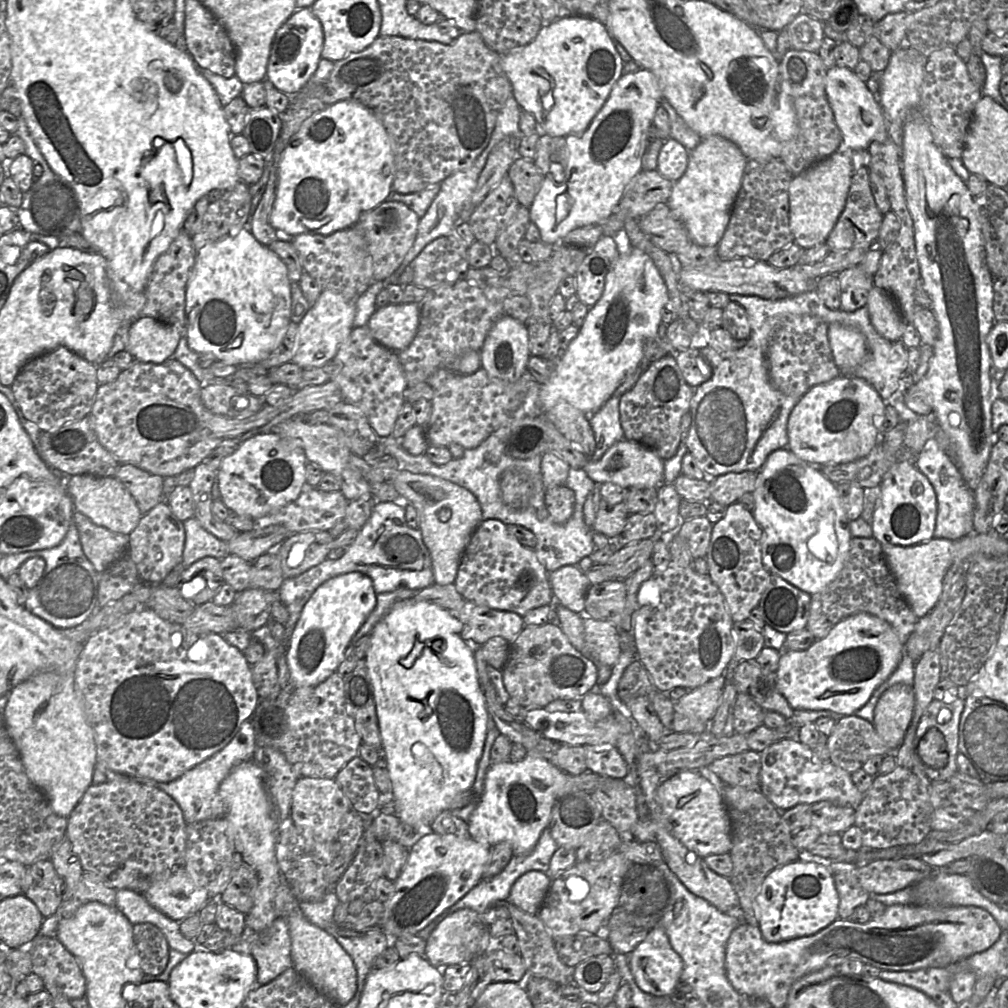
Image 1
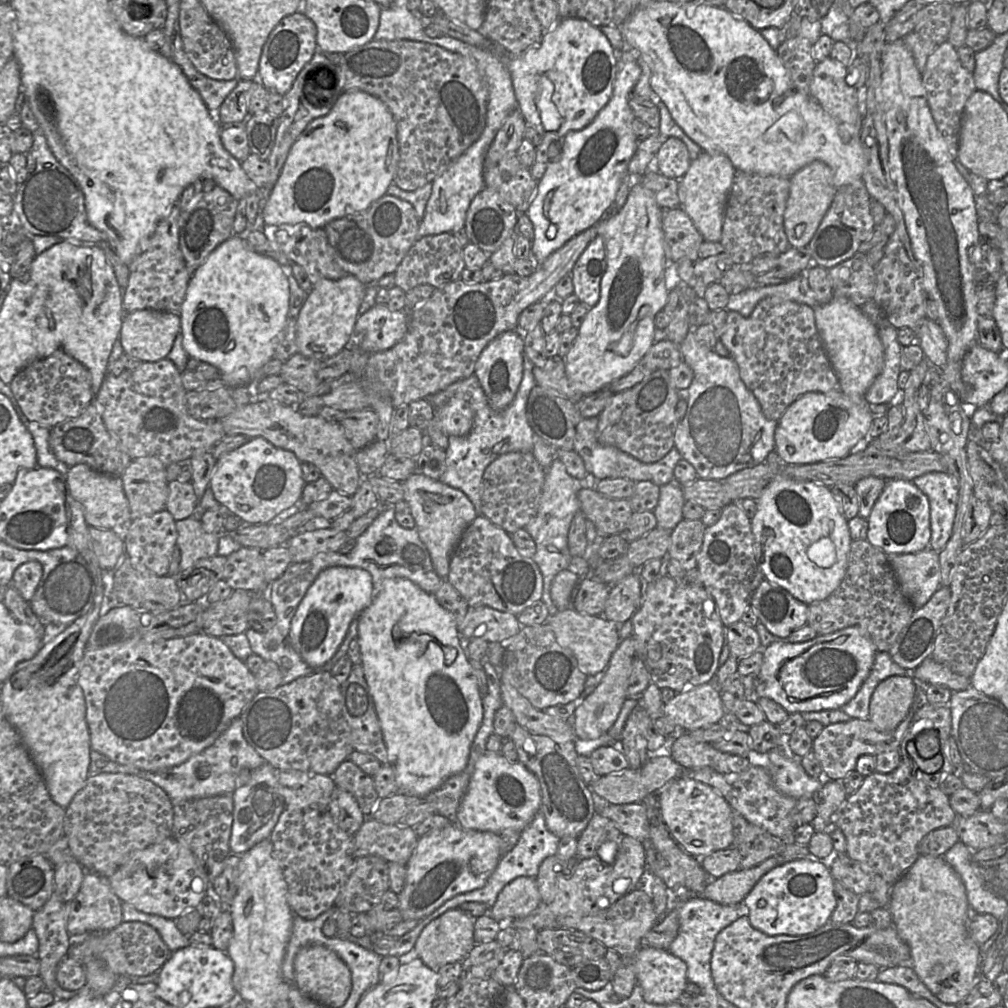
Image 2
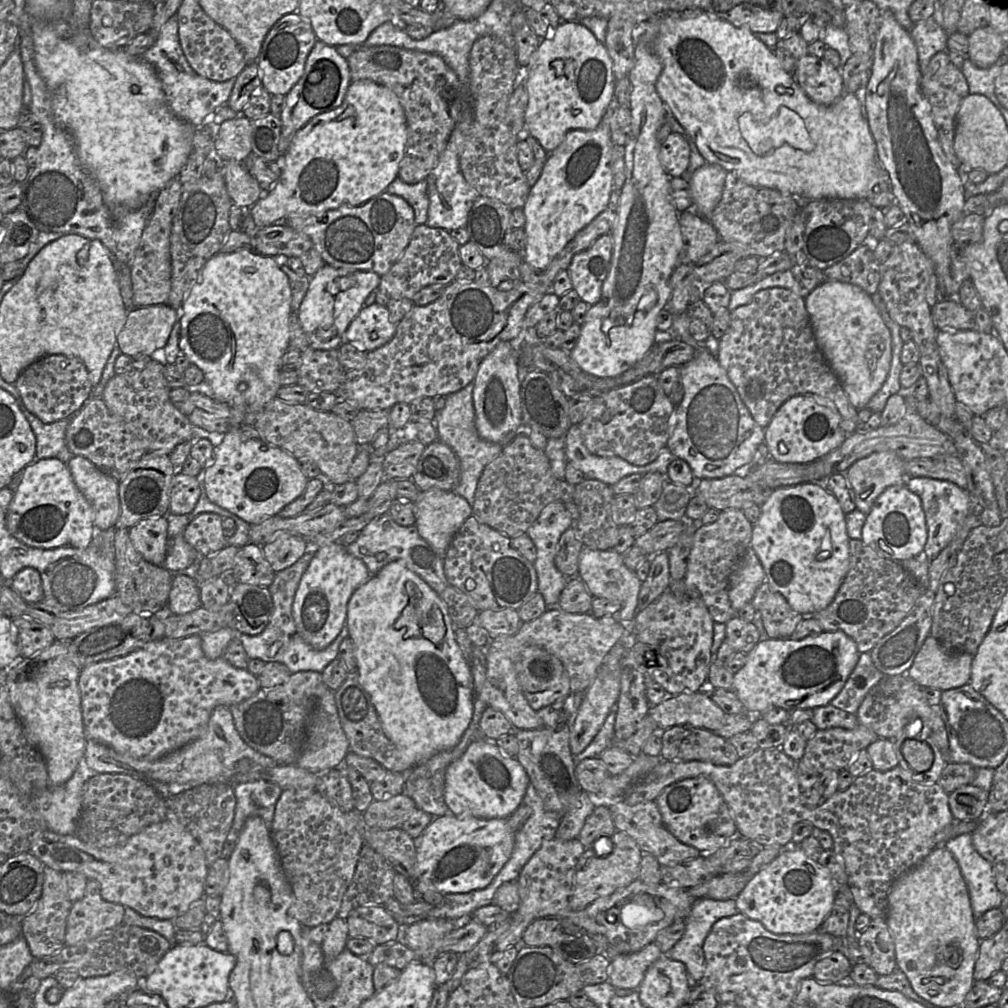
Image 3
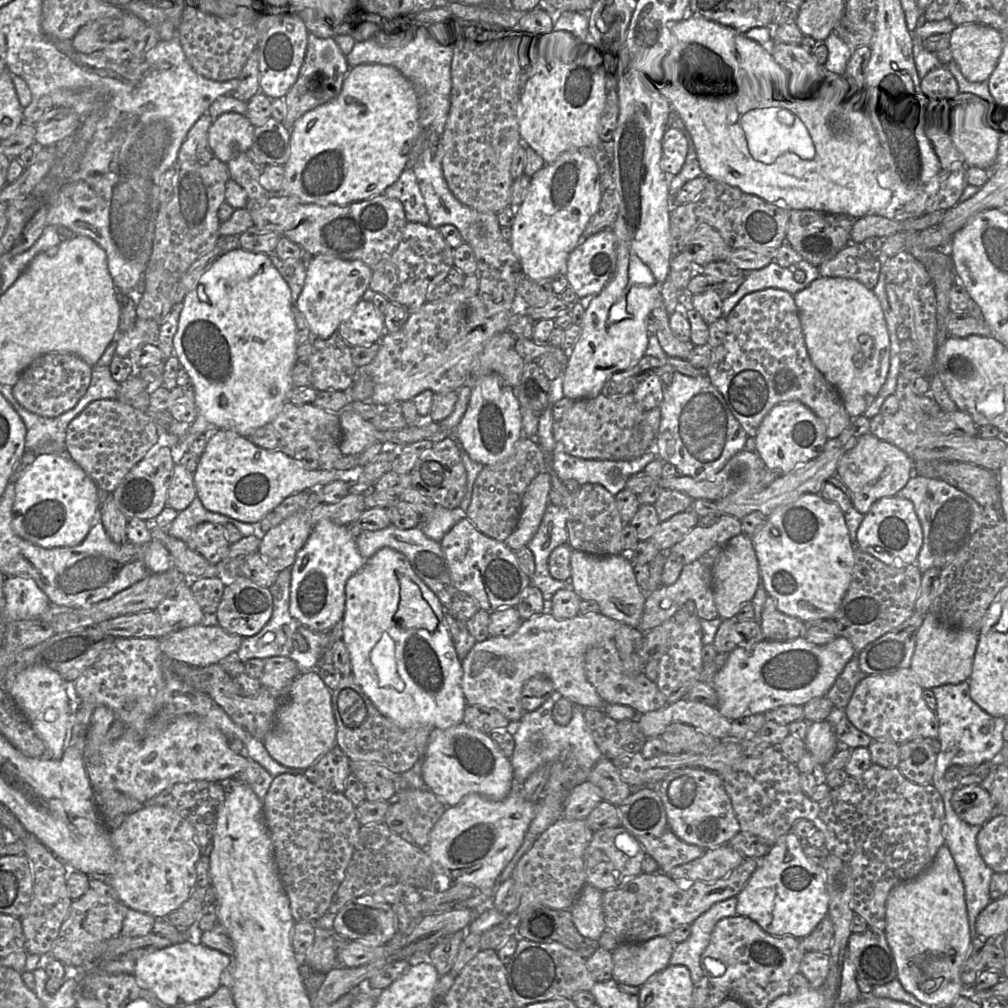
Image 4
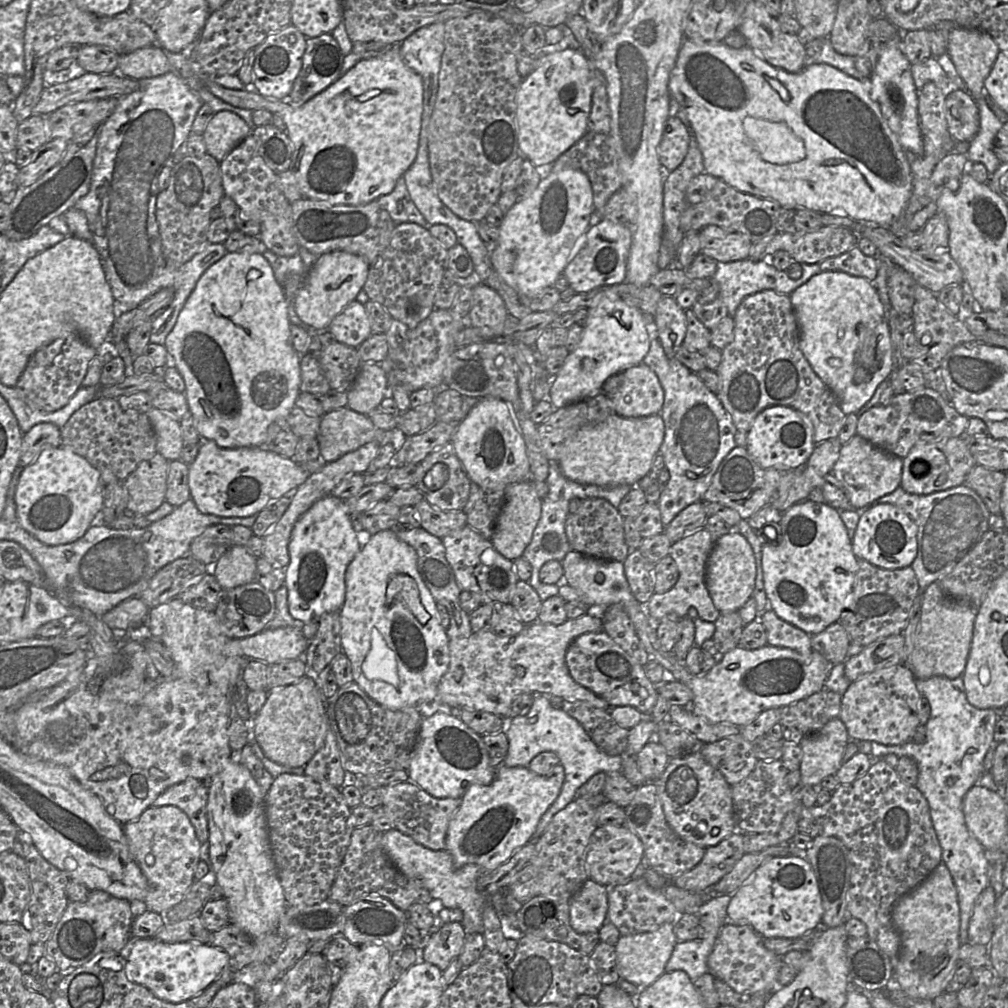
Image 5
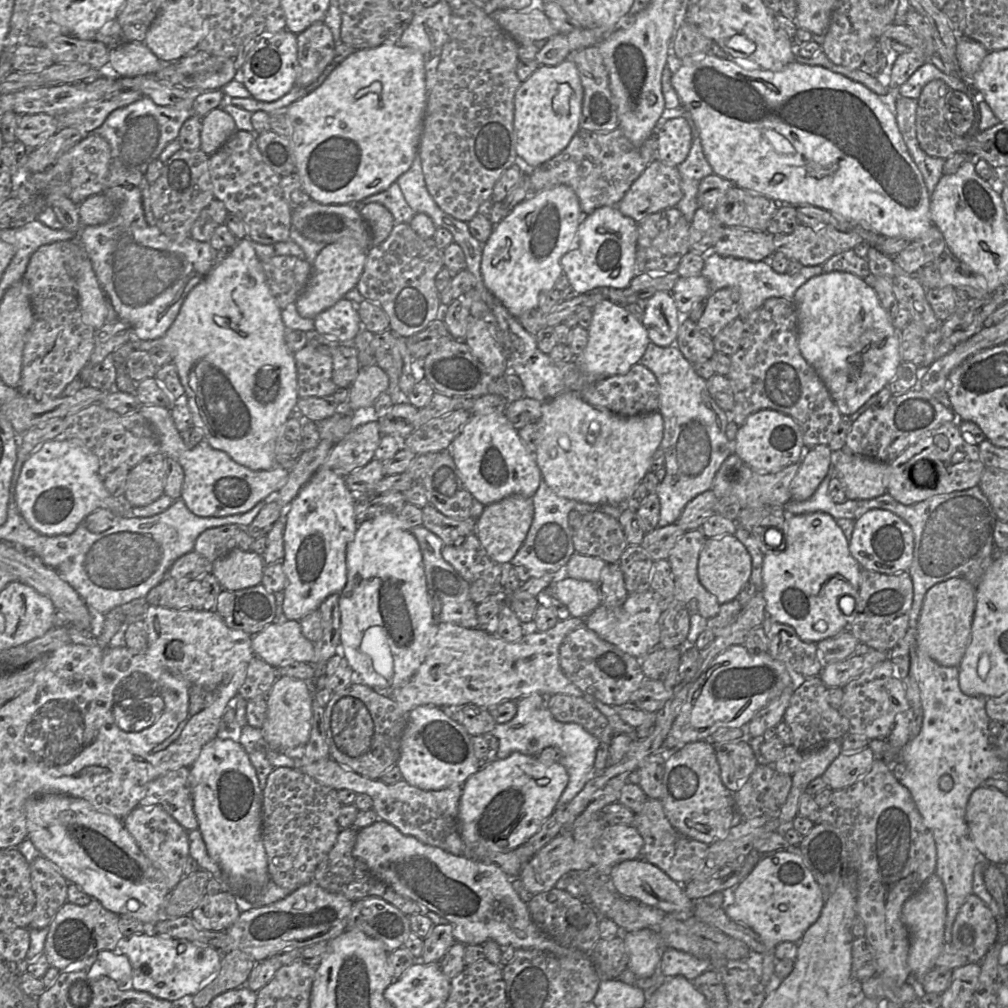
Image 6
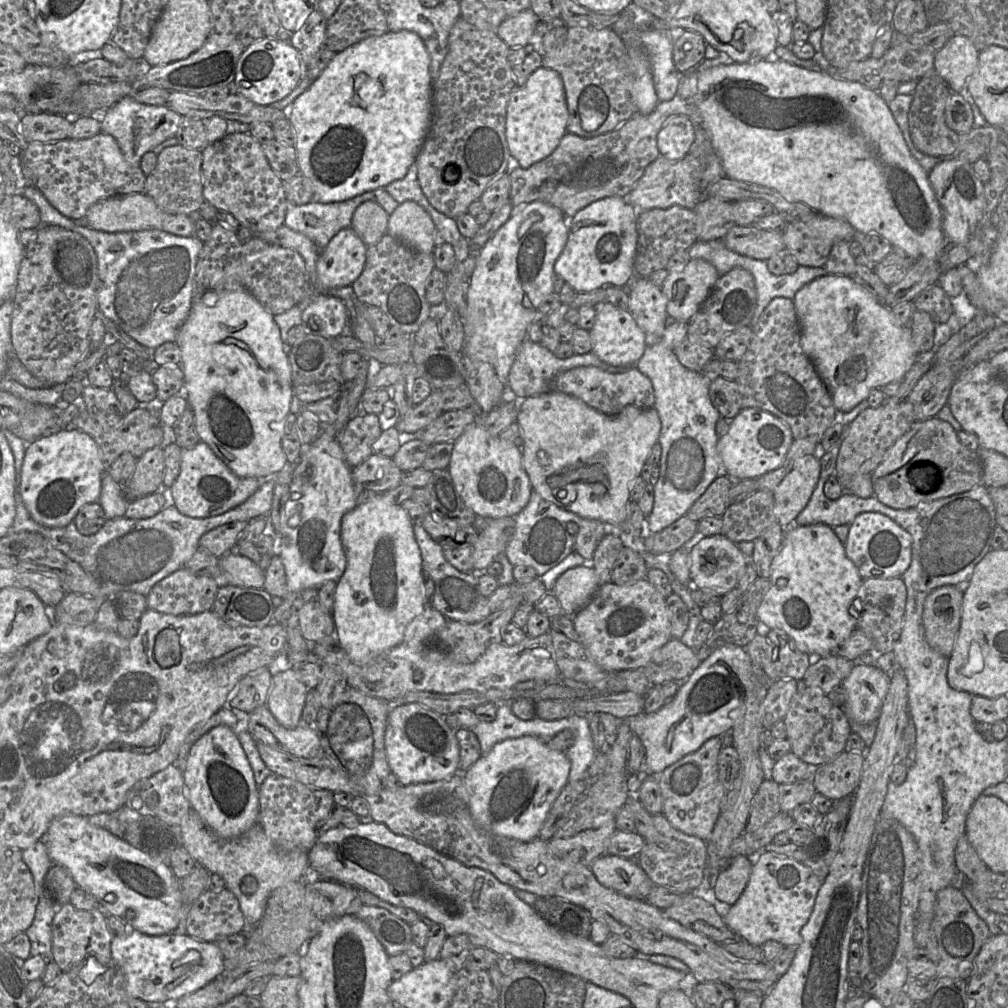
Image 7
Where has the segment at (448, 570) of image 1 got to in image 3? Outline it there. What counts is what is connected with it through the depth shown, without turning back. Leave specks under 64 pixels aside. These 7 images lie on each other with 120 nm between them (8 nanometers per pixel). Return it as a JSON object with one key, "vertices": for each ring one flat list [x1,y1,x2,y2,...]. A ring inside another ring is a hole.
{"vertices":[[431,488,422,491,415,503,415,516,418,532,432,548,442,557,461,525,472,515,471,505,455,491]]}

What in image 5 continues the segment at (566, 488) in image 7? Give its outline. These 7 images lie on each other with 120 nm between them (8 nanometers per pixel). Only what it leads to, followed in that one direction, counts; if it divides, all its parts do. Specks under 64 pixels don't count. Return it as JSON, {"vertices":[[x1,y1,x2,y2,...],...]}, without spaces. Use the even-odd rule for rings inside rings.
{"vertices":[[659,414,646,417,621,417,609,415,602,422,586,425,565,441,563,455,558,460,564,476,581,484,612,487,621,484,636,486,637,482,648,475,652,461,658,454,664,439,664,423]]}

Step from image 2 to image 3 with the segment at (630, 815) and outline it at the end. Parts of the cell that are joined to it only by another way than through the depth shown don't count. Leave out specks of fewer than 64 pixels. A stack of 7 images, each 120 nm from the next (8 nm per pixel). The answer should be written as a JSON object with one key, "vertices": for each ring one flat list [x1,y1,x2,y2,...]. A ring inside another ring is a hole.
{"vertices":[[623,796,610,807,616,830,627,833,643,853,654,856,662,867,698,858,701,852,679,841,665,826,656,801,627,804]]}

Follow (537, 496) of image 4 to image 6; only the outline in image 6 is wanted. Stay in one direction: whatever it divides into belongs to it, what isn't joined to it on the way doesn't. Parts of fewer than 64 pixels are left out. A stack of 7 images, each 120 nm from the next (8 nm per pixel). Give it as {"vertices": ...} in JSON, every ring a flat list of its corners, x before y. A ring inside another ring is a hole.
{"vertices":[[518,494,507,496,498,502,484,506,481,516,475,523,475,534,492,561,498,564,511,561,526,538,533,514,532,498]]}

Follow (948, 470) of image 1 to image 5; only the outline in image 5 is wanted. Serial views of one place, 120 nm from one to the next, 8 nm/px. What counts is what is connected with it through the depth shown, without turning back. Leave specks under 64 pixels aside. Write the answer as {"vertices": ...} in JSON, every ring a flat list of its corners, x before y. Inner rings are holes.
{"vertices":[[966,485,929,495,910,494,899,487,892,493,881,497,873,505,884,503,899,507,917,525,918,549,911,568,918,580,920,597,933,582,949,574,990,529,991,513,981,497]]}

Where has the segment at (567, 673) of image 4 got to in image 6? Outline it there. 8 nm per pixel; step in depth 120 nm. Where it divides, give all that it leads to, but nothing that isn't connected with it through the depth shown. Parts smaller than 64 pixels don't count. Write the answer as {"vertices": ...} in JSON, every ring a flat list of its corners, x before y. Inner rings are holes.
{"vertices":[[570,617,558,621,555,626,546,631,536,631,524,634,514,642,508,642,490,633,483,627,467,629,455,624,438,621,438,630,433,646,428,650,425,660,416,673,401,688,395,689,391,695,386,695,398,704,404,711,411,711,417,706,436,706,439,708,463,707,474,705,489,709,507,700,517,701,532,693,549,695,565,694,584,698,592,704,594,697,581,691,563,673,559,664,559,648,564,638,573,630,584,626,584,618]]}

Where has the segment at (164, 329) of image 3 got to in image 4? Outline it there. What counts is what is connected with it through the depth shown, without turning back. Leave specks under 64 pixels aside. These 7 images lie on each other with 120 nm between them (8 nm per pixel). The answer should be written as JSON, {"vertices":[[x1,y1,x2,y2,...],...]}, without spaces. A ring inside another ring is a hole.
{"vertices":[[136,319,130,330,118,333,115,354,126,357,145,344,156,344,159,327,156,321]]}

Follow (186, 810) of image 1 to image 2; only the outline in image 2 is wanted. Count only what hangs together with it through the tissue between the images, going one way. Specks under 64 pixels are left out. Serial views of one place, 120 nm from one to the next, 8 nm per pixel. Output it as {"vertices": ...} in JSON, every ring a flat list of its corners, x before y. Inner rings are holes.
{"vertices":[[236,718,211,746,193,755,178,766,158,771,148,771,134,766,119,764,91,749,88,774,90,776,102,773,122,773,149,780,164,790,173,805,175,805,181,801,193,798,232,794,237,788,237,777,242,769,254,770,265,762,245,740,242,722,240,718]]}

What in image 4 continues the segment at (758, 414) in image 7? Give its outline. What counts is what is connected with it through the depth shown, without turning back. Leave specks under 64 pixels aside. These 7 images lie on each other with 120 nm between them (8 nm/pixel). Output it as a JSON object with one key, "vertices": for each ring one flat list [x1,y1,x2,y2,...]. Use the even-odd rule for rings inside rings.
{"vertices":[[799,401,775,405,763,418,755,438,756,453,767,468,790,472,824,452,828,437,824,422]]}

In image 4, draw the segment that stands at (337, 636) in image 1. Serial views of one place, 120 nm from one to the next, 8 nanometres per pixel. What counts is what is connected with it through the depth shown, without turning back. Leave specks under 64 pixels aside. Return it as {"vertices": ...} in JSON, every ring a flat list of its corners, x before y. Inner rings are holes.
{"vertices":[[329,519,320,520,313,526,291,567,291,616,313,631,329,632,338,629,345,611,346,582,364,566,366,560,346,525,336,524]]}

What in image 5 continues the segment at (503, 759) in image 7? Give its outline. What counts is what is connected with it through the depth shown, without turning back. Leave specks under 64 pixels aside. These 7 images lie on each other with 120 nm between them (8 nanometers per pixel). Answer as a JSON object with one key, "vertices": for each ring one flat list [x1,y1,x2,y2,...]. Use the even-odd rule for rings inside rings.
{"vertices":[[558,763,545,775,538,775,528,767,495,768,491,784,473,784,462,796,460,806,449,821,446,848,456,869,477,864,484,872,491,872,509,860,534,837,536,827,560,794,565,779,564,767]]}

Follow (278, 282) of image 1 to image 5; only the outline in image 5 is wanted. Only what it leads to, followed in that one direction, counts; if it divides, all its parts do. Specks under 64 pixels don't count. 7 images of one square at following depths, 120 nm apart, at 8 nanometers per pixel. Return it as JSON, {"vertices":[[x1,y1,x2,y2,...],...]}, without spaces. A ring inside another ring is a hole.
{"vertices":[[240,251,227,253,219,261,211,265,197,281,194,290,186,300,177,321,165,339,165,348,175,361,175,367,184,379,184,392,189,411,194,420,194,426,202,440,212,440,221,448,264,447,268,444,268,428,273,422,283,422,291,410,296,407,295,402,300,394,301,372,299,354,291,343,291,322,288,315,288,300,282,286,277,282,274,272,257,251]]}

